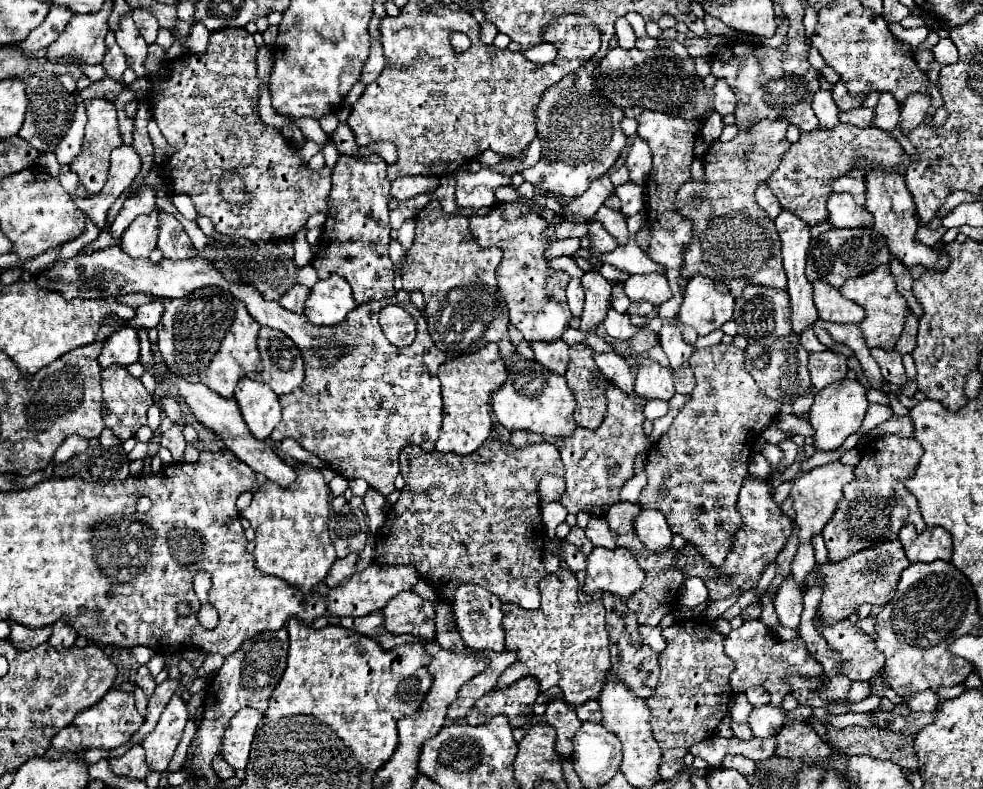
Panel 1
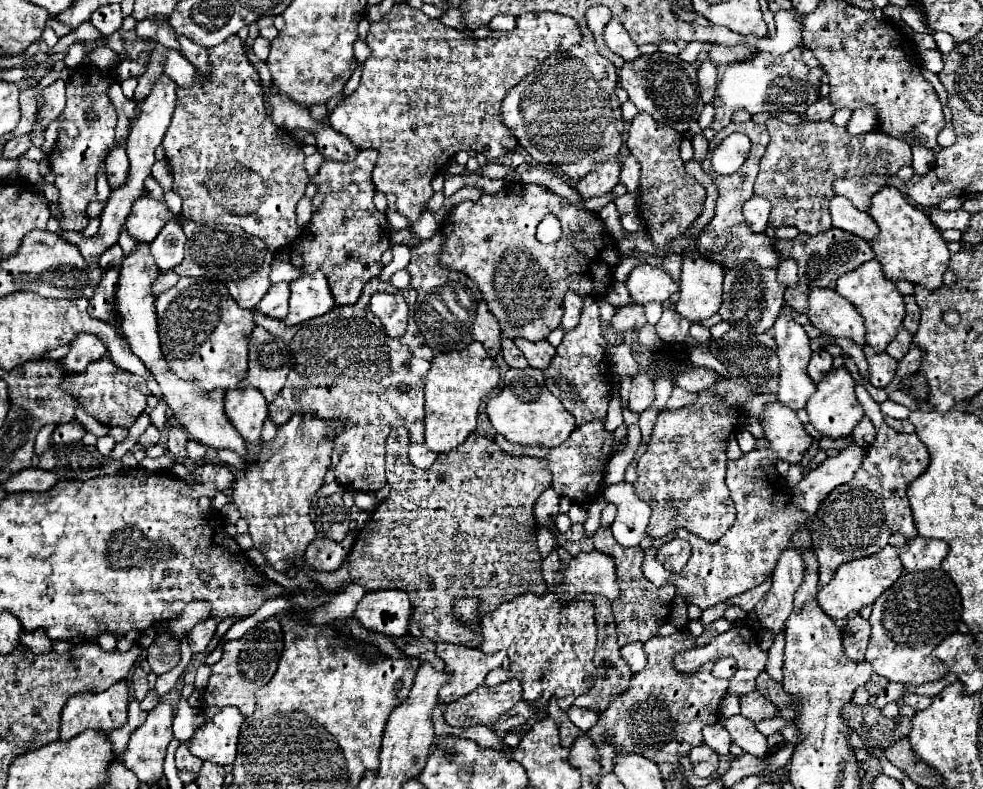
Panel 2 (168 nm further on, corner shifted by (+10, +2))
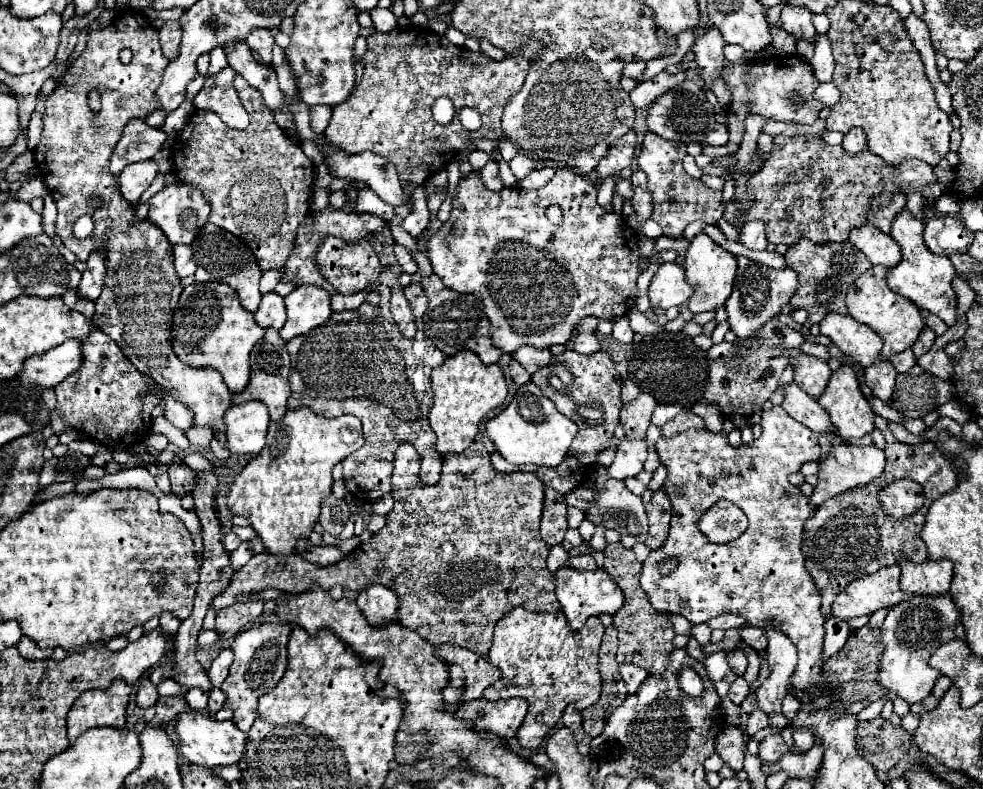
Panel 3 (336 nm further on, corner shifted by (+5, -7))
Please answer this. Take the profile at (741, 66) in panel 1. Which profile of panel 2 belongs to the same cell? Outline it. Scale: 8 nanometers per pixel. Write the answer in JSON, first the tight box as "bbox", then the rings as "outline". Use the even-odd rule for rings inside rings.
{"bbox":[712,47,818,131],"outline":[[[796,47],[792,51],[788,51],[786,55],[780,55],[780,57],[774,57],[770,53],[760,51],[760,53],[756,53],[756,59],[720,65],[718,67],[716,99],[712,103],[716,109],[712,129],[722,131],[726,125],[730,125],[732,115],[738,109],[746,109],[750,115],[772,113],[772,111],[804,113],[808,109],[808,105],[812,105],[818,97],[806,79],[808,69],[802,63],[802,50],[803,48]]]}

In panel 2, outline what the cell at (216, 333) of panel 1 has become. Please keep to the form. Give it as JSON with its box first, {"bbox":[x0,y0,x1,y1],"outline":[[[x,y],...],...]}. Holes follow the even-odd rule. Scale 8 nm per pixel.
{"bbox":[156,277,254,391],"outline":[[[180,277],[180,281],[172,289],[164,291],[156,299],[156,315],[162,353],[174,375],[184,381],[194,381],[204,391],[230,389],[240,385],[248,371],[248,341],[254,329],[254,321],[252,311],[238,307],[238,303],[230,299],[230,293],[226,291],[226,287],[222,287],[220,281],[210,281],[202,277]]]}

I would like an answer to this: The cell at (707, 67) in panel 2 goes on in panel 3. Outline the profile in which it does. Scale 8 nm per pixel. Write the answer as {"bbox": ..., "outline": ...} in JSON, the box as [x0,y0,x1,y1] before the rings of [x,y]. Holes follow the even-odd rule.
{"bbox":[693,22,725,88],"outline":[[[707,22],[705,34],[701,34],[693,44],[693,52],[697,56],[695,62],[699,64],[699,70],[703,72],[705,88],[711,88],[715,78],[721,74],[723,60],[725,60],[723,48],[725,48],[725,40],[721,32],[711,22]]]}

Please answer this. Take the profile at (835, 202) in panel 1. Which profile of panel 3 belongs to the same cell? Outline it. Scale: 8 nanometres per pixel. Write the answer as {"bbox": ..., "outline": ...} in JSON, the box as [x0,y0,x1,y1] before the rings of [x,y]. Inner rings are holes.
{"bbox":[849,224,901,268],"outline":[[[867,224],[865,228],[851,230],[849,242],[853,246],[857,246],[867,256],[867,260],[871,264],[893,268],[901,262],[899,244],[889,234],[879,232],[873,224]]]}

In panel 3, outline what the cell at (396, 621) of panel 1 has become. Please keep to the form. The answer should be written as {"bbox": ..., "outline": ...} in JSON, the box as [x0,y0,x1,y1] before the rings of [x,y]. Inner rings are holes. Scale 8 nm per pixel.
{"bbox":[357,584,397,624],"outline":[[[371,584],[357,594],[357,606],[371,624],[395,620],[397,604],[395,592],[391,592],[391,588],[383,588],[381,584]]]}

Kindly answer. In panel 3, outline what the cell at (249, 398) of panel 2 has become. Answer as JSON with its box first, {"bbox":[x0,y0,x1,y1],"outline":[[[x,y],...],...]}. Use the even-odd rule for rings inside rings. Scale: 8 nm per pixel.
{"bbox":[225,400,269,454],"outline":[[[255,400],[231,406],[225,412],[225,426],[227,426],[227,448],[233,454],[259,454],[265,446],[267,426],[269,426],[269,412],[265,404]]]}

